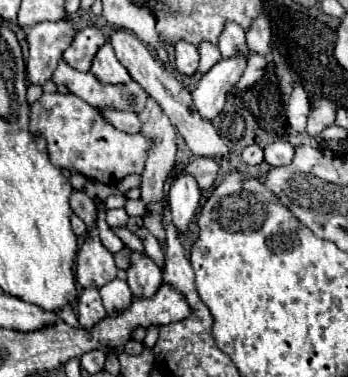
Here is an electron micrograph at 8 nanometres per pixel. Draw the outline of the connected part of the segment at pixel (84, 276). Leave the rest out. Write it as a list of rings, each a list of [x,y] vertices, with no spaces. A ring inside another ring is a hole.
[[[99,236],[85,238],[75,260],[75,280],[81,288],[101,288],[117,276],[111,252],[101,244]]]

